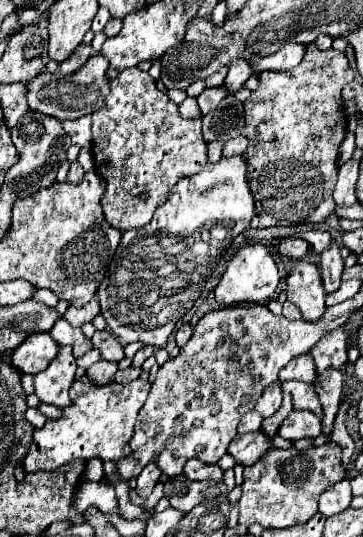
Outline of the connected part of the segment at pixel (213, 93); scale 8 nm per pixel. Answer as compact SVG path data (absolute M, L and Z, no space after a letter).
M206 88L196 99L200 108L200 118L218 107L218 100L226 94L222 88Z

